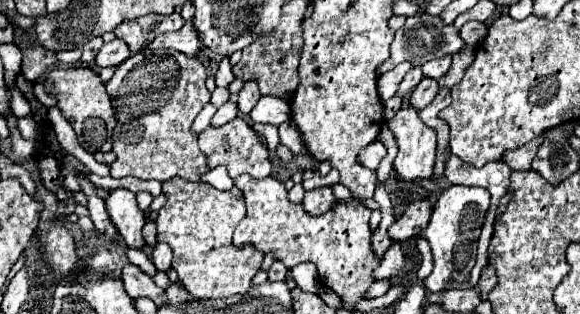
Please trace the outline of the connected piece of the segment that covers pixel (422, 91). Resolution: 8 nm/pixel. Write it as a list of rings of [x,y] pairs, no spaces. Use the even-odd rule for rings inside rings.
[[[423,77],[423,79],[421,79],[421,83],[413,89],[413,93],[411,93],[411,99],[409,99],[409,101],[411,101],[411,105],[413,105],[413,107],[423,109],[423,107],[427,107],[427,105],[435,99],[437,91],[439,91],[437,81],[435,81],[435,79],[431,79],[431,77]]]

